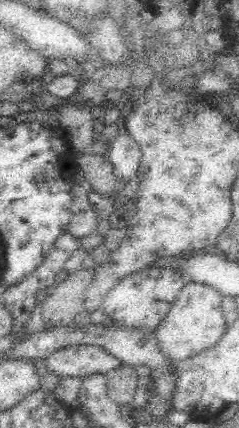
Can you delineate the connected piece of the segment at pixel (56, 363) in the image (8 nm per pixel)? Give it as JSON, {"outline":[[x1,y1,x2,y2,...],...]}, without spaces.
{"outline":[[70,346,46,357,45,368,58,377,86,378,95,374,105,375,124,364,98,346]]}

